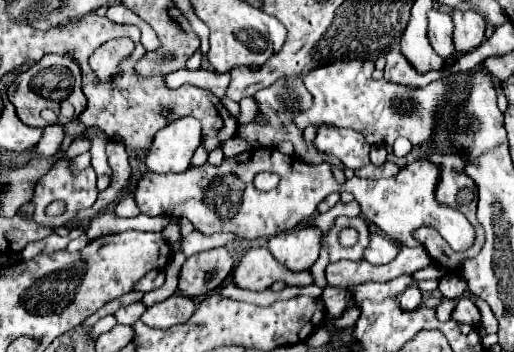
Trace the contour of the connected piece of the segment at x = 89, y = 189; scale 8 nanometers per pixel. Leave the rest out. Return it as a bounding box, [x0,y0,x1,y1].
[32,158,98,228]

